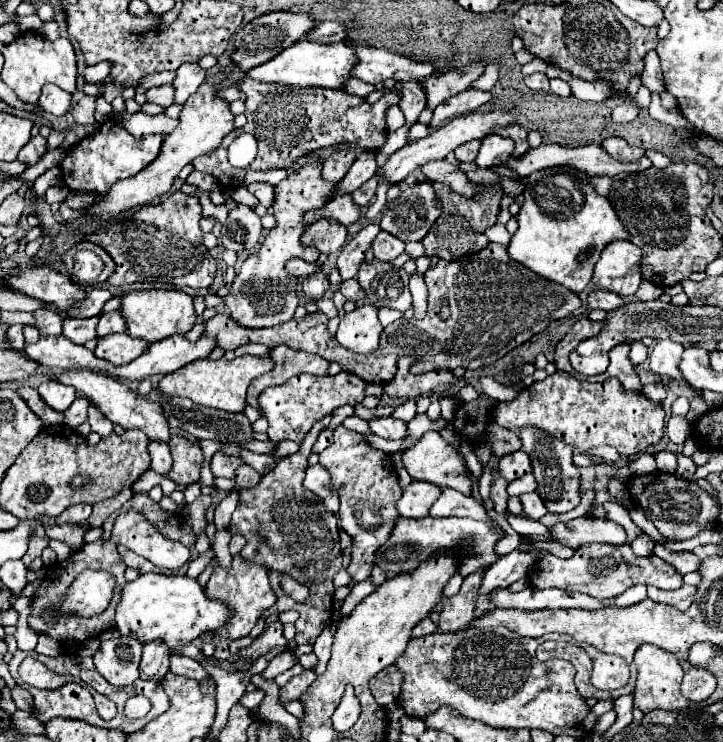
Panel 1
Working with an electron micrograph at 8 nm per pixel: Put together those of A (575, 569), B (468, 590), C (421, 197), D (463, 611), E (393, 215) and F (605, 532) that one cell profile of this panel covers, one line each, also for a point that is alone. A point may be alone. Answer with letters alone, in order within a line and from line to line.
A
B D
C E
F

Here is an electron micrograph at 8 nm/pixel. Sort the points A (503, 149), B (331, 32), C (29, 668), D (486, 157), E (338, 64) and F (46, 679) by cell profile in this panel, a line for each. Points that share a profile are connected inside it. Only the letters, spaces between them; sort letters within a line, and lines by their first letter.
A D
B
C F
E

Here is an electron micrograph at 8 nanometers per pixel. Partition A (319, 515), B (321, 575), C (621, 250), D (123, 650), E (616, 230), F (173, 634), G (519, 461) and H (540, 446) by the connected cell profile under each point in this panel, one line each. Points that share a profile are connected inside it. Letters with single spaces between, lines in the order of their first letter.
A B
C
D
E
F
G
H

